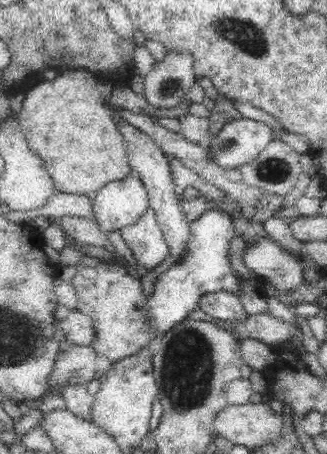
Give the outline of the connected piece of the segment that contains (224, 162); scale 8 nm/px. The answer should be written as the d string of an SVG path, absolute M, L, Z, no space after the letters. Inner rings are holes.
M232 119L210 136L209 157L221 168L237 169L252 162L273 139L272 134L272 129L261 121Z

